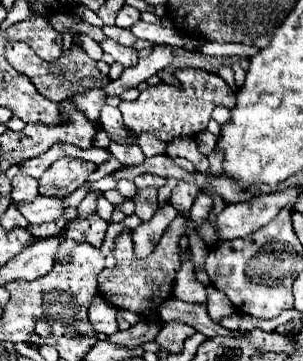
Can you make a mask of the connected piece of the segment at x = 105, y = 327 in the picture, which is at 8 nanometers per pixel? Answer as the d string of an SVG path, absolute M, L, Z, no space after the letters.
M98 296L88 310L88 318L90 318L90 324L94 326L94 330L98 334L106 334L106 336L114 334L118 330L116 314L118 314L118 310L114 306L108 306L108 302L104 302L104 298L98 298Z

